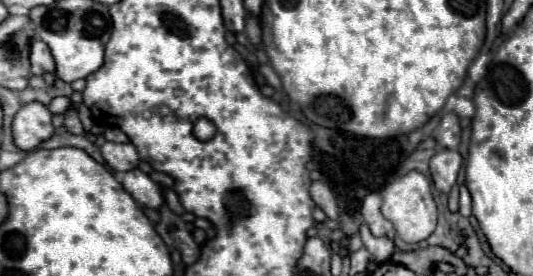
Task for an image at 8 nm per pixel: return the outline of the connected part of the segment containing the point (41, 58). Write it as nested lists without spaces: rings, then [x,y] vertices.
[[[37,38],[31,40],[31,52],[29,52],[29,62],[31,62],[31,74],[43,74],[43,72],[53,72],[55,62],[49,52],[49,46]]]

